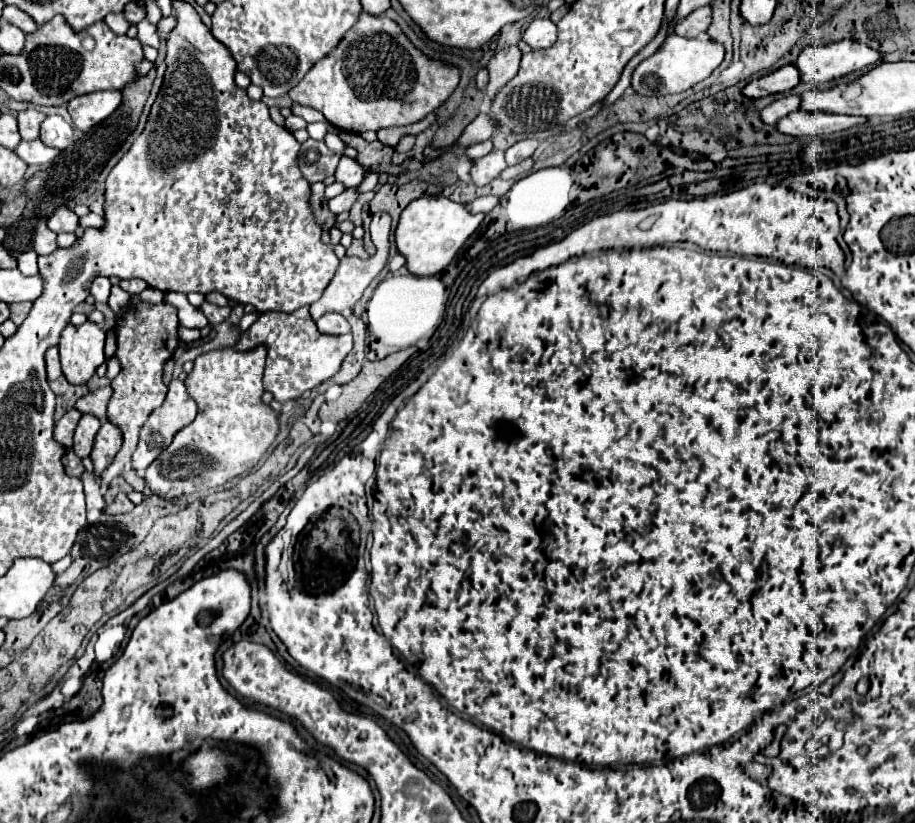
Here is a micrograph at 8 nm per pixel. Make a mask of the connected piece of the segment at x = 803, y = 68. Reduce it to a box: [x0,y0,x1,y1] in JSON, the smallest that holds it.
[795,40,883,84]

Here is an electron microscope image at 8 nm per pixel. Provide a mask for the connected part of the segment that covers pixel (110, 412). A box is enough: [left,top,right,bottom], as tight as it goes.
[101,296,177,488]

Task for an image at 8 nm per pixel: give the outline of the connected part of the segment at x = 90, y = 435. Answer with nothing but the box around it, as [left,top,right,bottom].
[73,414,101,458]

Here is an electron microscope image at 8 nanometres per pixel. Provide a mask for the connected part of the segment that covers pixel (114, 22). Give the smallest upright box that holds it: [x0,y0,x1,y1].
[105,14,129,34]

